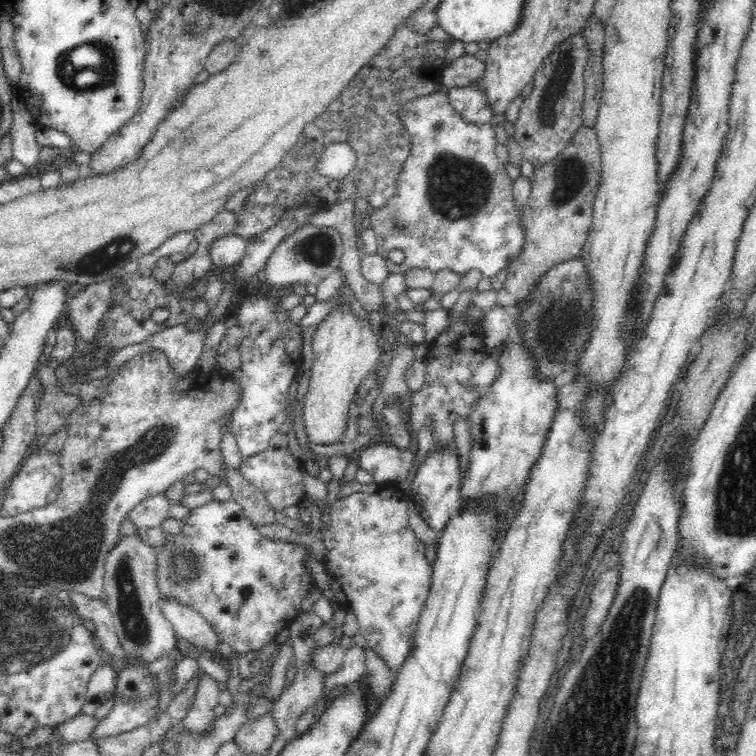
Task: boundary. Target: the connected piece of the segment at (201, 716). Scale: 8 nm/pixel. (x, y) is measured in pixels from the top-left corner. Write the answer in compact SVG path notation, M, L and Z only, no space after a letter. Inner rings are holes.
M198 669L195 674L198 675L200 684L198 684L192 708L181 722L182 729L192 734L210 730L212 720L216 717L214 716L214 708L218 706L218 694L220 692L218 683L210 675L201 669Z

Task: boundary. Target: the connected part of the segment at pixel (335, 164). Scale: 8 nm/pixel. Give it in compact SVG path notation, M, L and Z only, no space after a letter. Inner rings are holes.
M333 143L324 149L316 162L315 170L321 175L340 180L344 178L356 164L356 152L350 144Z

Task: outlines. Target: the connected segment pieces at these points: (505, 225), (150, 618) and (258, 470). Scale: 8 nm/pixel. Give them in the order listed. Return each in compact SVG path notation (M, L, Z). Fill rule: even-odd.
M442 88L408 101L400 110L400 121L411 139L410 154L398 174L396 194L367 219L375 230L377 253L386 259L388 272L403 273L409 268L427 268L432 272L450 269L464 275L478 270L482 276L491 278L508 268L506 260L517 258L522 250L525 228L515 209L513 181L494 151L497 143L495 123L466 122L452 108L446 90ZM394 249L404 252L403 263L392 263L388 259L388 252Z
M138 532L119 538L111 548L105 562L103 578L104 601L109 606L116 634L124 652L142 666L148 666L158 657L177 654L178 637L173 627L164 619L156 582L156 550L140 539Z
M284 433L271 439L271 446L266 450L246 457L240 464L239 472L256 488L272 508L282 510L286 506L300 505L305 496L305 487L303 484L303 463L298 461L290 452L287 438Z

